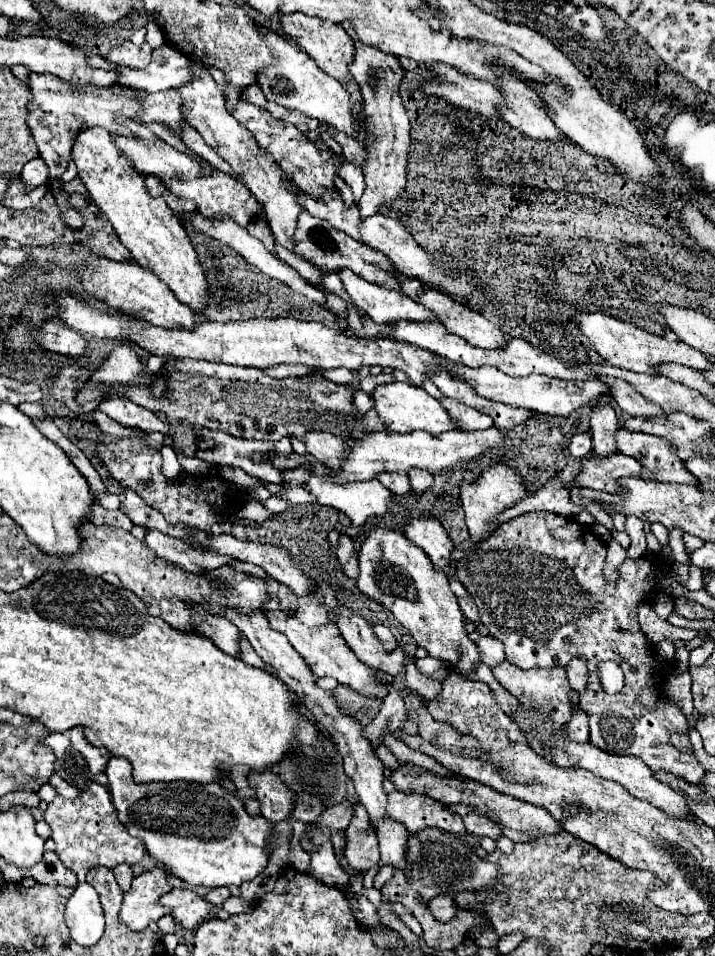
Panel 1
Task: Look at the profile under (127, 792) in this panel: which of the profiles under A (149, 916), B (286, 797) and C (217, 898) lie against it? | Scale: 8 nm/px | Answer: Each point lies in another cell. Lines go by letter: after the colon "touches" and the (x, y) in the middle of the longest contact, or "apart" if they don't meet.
A: touches (164, 866)
B: touches (265, 818)
C: touches (215, 887)

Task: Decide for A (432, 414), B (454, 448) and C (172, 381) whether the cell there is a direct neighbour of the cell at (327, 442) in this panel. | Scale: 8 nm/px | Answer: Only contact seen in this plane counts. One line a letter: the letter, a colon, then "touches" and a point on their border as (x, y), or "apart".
A: apart
B: touches (326, 464)
C: touches (324, 431)

